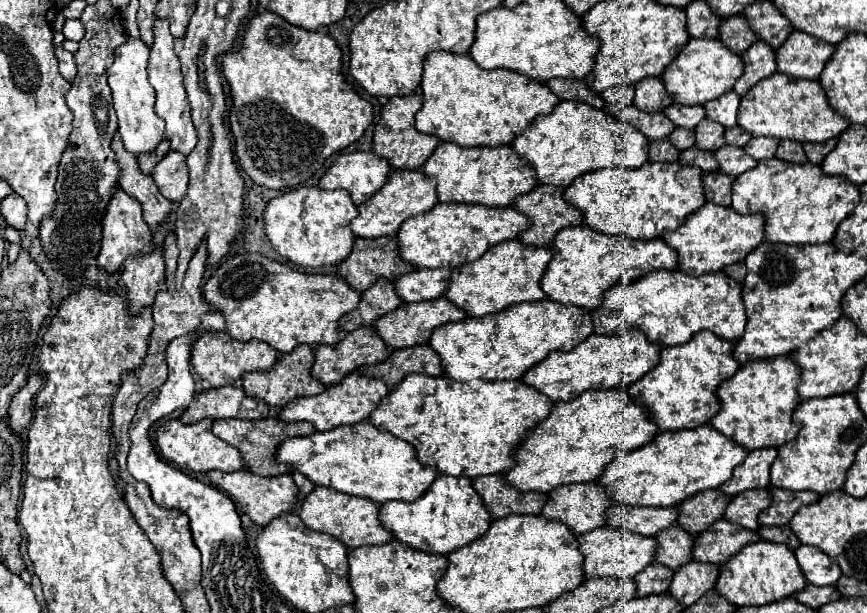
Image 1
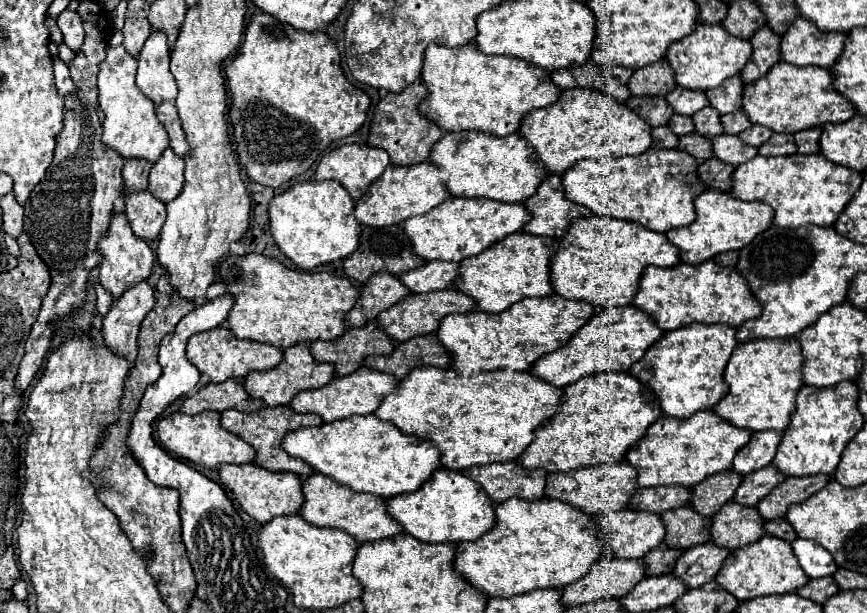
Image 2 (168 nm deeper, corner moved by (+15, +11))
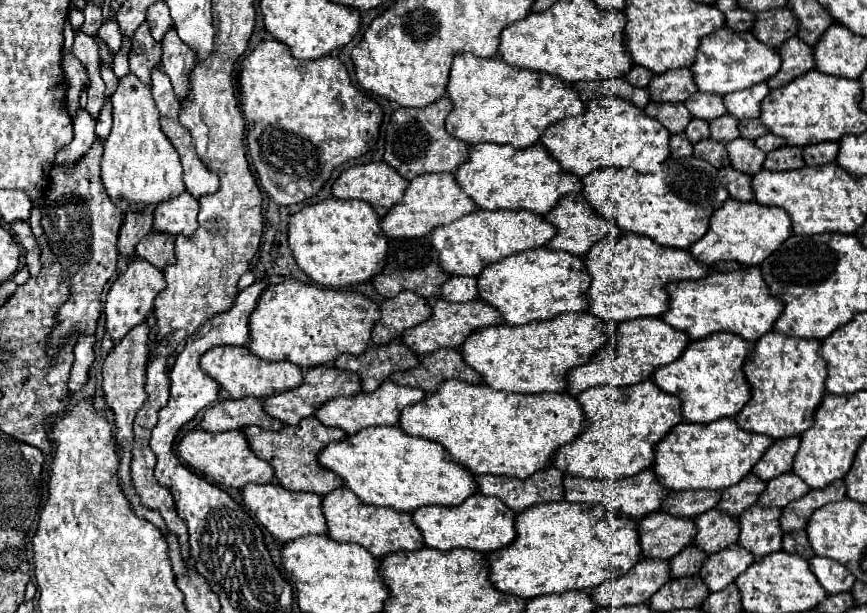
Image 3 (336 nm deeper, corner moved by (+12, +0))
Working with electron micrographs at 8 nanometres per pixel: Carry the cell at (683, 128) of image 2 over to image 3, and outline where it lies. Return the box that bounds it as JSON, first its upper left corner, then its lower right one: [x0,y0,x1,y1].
[684,119,710,143]

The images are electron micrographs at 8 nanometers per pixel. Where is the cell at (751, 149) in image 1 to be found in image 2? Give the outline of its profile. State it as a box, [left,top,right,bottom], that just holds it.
[739,126,773,148]

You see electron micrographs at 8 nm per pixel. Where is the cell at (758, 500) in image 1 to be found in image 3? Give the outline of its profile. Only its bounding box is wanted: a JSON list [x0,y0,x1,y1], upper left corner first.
[758,473,810,507]

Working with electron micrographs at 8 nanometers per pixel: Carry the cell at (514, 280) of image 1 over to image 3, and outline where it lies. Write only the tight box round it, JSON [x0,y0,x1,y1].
[478,247,590,325]

